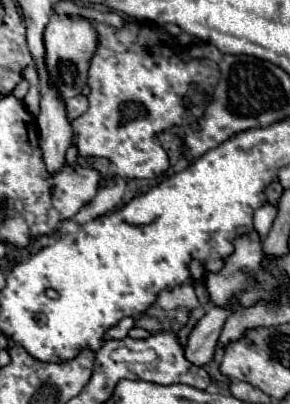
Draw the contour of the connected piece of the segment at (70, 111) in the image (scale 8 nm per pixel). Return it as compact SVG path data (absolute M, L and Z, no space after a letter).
M75 95L65 101L67 103L67 115L69 119L75 119L87 111L87 97L85 95Z

